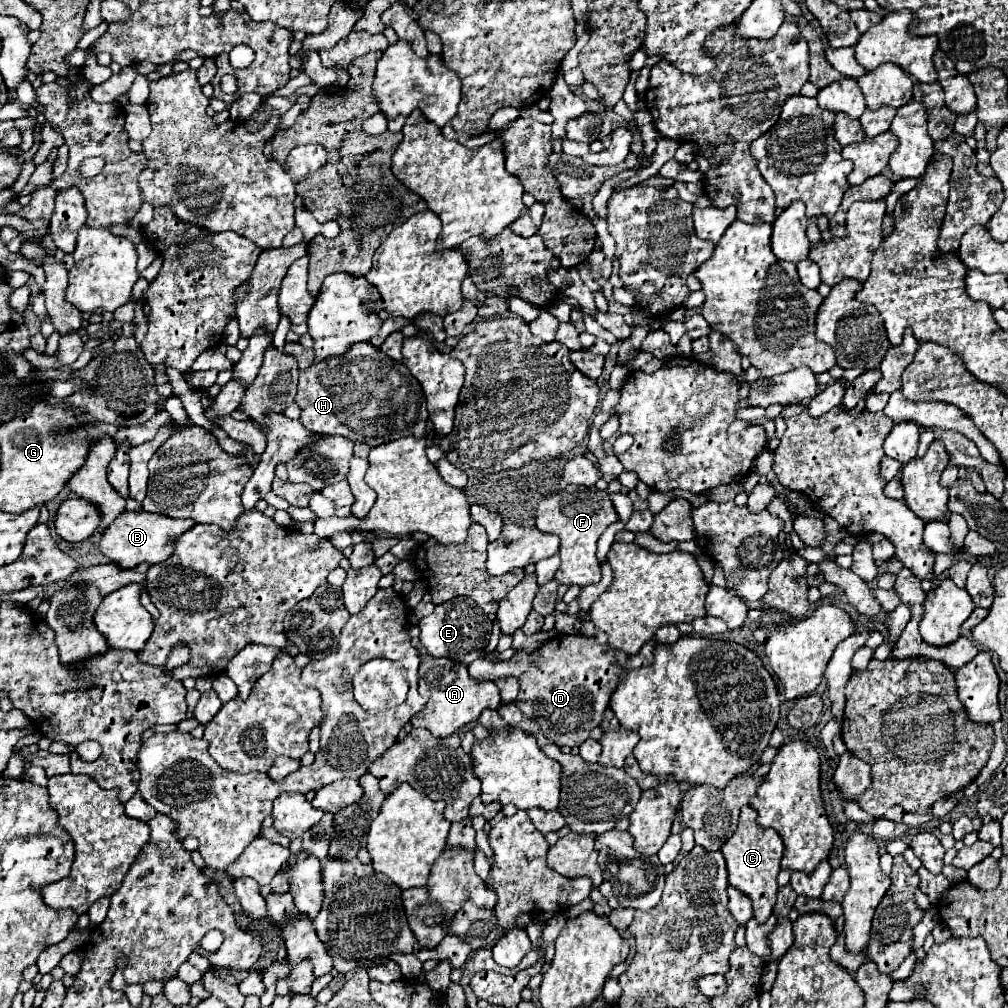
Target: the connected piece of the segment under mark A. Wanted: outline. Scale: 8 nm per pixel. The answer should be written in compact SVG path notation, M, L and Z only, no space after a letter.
M424 646L418 648L418 656L420 656L420 694L424 698L428 698L424 710L420 710L418 714L412 716L412 726L420 726L430 730L432 734L436 734L438 738L444 738L448 734L458 732L462 726L476 722L482 714L482 710L492 708L496 710L500 706L500 692L498 686L494 682L480 682L470 678L468 674L468 666L464 666L462 662L450 660L450 658L432 658Z

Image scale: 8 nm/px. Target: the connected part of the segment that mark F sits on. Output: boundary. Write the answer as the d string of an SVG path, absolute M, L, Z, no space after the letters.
M566 486L566 490L556 492L546 496L540 504L538 504L538 514L536 514L536 528L542 532L552 532L560 536L560 558L562 558L562 566L556 572L556 580L560 584L568 584L568 586L588 586L588 584L596 584L602 578L600 572L600 564L596 560L596 542L598 538L604 534L604 530L618 520L618 514L612 506L612 500L608 498L608 492L600 492L600 490L592 490L588 492L588 488L584 486Z

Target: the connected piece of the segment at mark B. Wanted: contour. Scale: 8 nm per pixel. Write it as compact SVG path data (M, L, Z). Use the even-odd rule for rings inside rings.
M124 512L108 526L108 530L104 530L100 550L120 568L134 568L142 562L160 564L172 556L174 542L178 540L176 536L182 536L194 526L196 522L192 520L174 520L168 516L150 514L150 512Z

